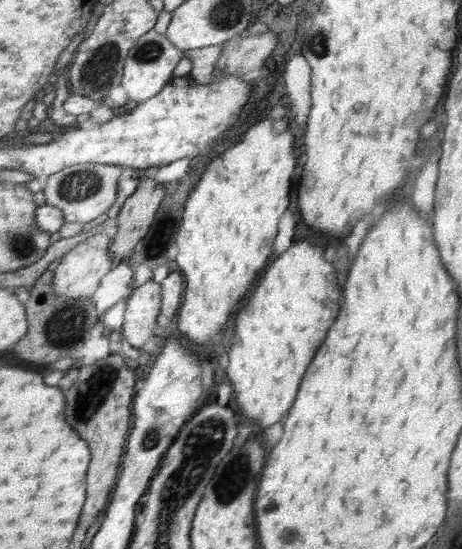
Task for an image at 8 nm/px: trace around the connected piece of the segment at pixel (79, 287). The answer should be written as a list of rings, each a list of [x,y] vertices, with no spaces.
[[[104,233],[96,234],[80,243],[80,245],[73,247],[66,255],[63,255],[60,258],[60,264],[54,270],[53,287],[55,294],[70,299],[78,299],[90,297],[96,293],[101,279],[114,266],[113,257],[110,253],[112,241],[113,239]]]

